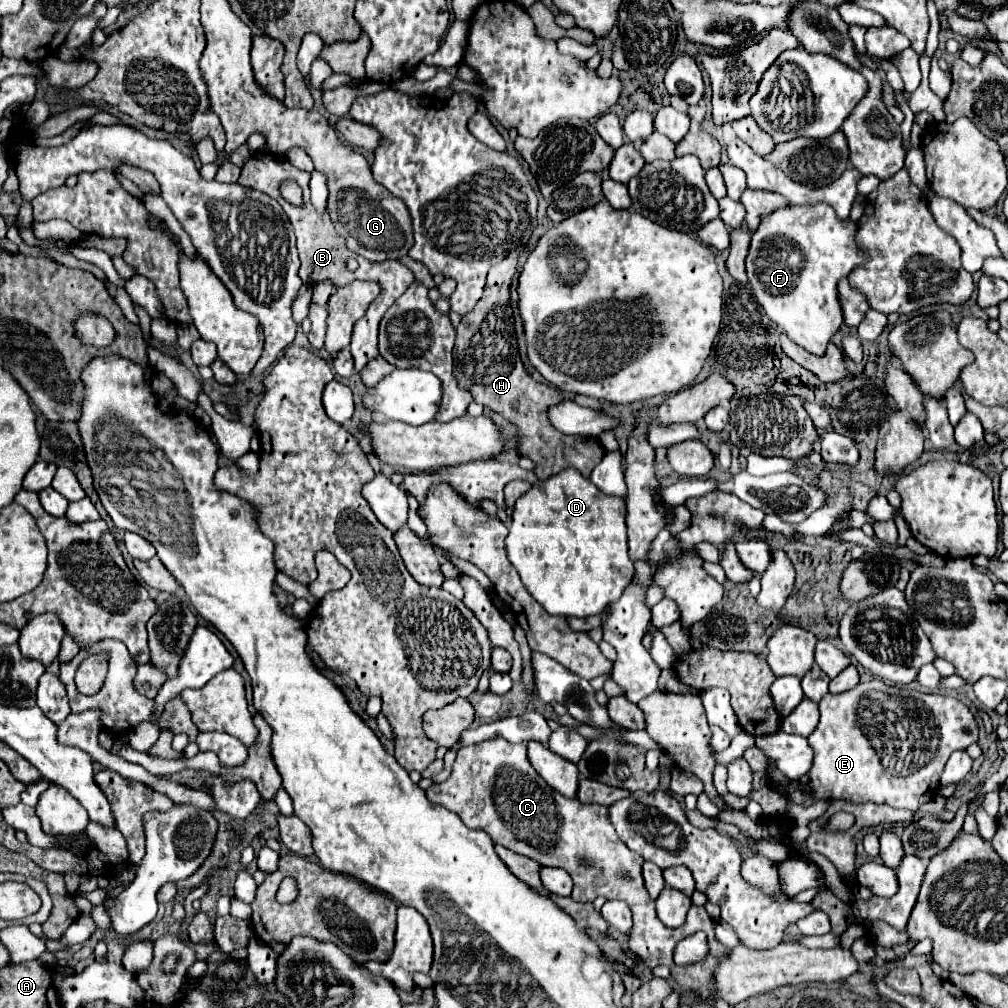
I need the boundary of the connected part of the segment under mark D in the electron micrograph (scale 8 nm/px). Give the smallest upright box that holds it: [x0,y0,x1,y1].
[506,468,634,618]

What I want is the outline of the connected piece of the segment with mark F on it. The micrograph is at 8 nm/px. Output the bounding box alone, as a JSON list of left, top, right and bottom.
[746,204,866,356]

